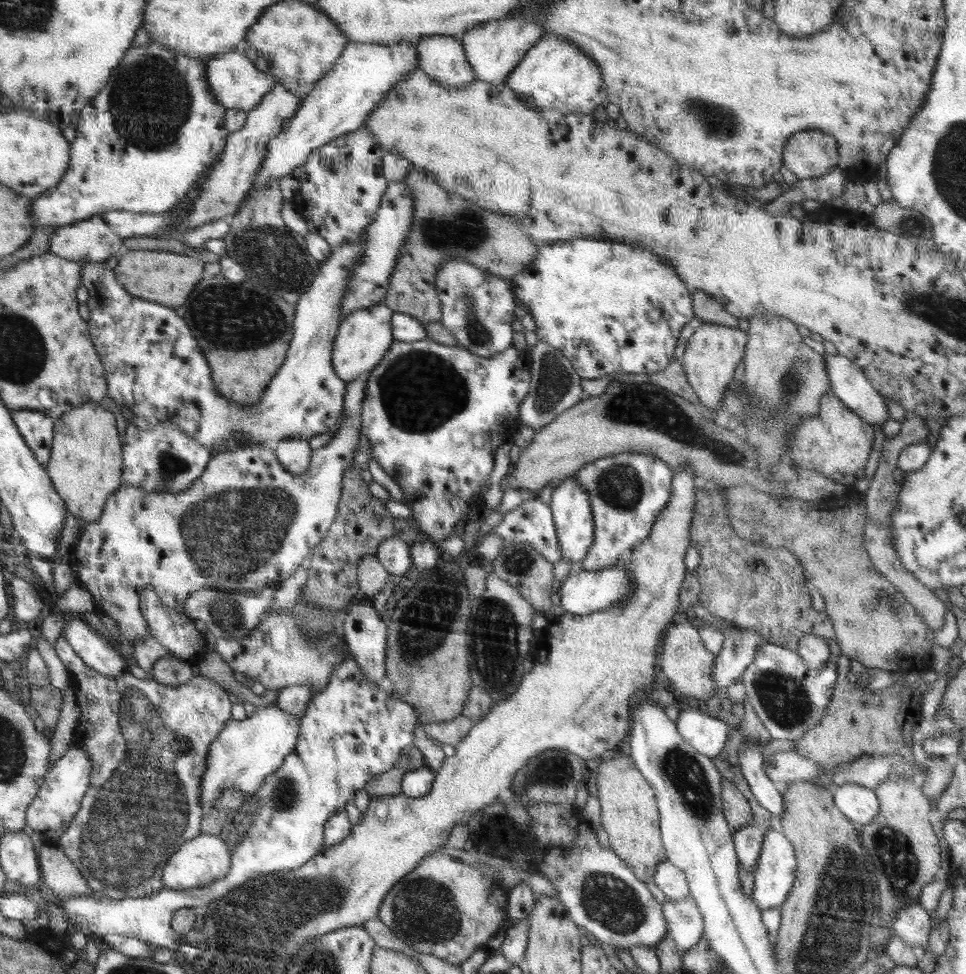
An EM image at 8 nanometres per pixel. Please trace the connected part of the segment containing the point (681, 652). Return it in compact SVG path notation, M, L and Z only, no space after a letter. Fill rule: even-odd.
M683 618L678 624L671 624L666 631L661 654L660 666L662 672L670 680L674 692L692 697L693 700L696 700L696 698L715 699L716 693L720 689L711 680L715 655L704 648L698 629L692 623Z

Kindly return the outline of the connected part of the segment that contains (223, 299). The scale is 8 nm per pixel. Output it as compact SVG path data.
M276 178L264 191L252 193L242 202L239 211L230 217L228 234L221 238L226 243L227 256L248 268L250 282L240 282L236 284L236 290L230 290L232 282L221 274L214 278L204 276L191 292L188 304L184 304L184 320L192 324L192 332L196 332L195 339L204 344L198 346L205 356L208 355L206 361L216 390L232 404L240 406L260 404L272 378L283 366L290 350L290 342L294 338L294 309L300 295L306 292L314 280L320 265L310 256L305 243L294 236L283 221L283 198L280 193L280 178Z

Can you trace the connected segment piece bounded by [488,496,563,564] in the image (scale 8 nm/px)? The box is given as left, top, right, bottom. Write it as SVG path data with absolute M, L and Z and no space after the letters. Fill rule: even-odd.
M532 496L516 509L504 514L500 525L488 529L502 539L531 544L548 562L563 559L553 524L551 507Z

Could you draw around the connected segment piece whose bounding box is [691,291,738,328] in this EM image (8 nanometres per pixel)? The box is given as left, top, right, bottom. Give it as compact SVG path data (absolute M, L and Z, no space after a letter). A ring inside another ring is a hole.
M692 291L695 323L714 323L732 328L738 327L738 318L733 317L725 306L704 291Z

